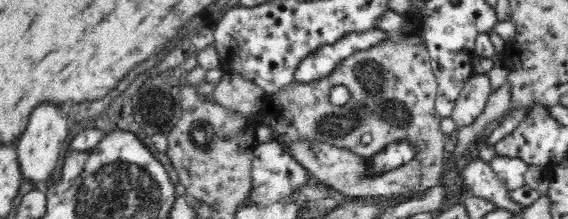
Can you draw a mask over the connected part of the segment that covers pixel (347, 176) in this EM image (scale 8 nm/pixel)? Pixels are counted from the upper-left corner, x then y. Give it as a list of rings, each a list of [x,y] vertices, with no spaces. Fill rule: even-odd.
[[[297,139],[287,145],[291,151],[291,156],[308,170],[312,178],[328,187],[333,187],[341,195],[346,195],[349,198],[378,198],[380,202],[389,202],[393,196],[401,197],[401,194],[419,186],[421,176],[423,176],[419,159],[410,160],[398,169],[375,175],[367,169],[370,158],[359,156],[349,149],[313,140],[309,141],[309,139]]]

